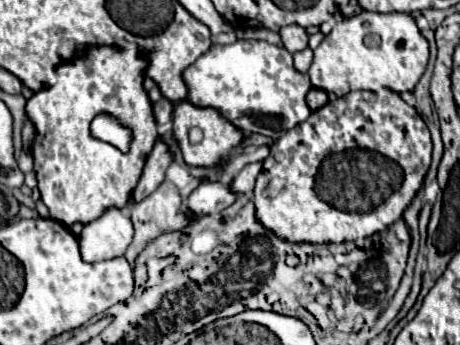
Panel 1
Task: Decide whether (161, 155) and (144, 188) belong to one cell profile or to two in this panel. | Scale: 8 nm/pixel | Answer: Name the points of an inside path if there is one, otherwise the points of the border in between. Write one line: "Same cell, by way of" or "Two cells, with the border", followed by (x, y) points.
Same cell, by way of (153, 171)

